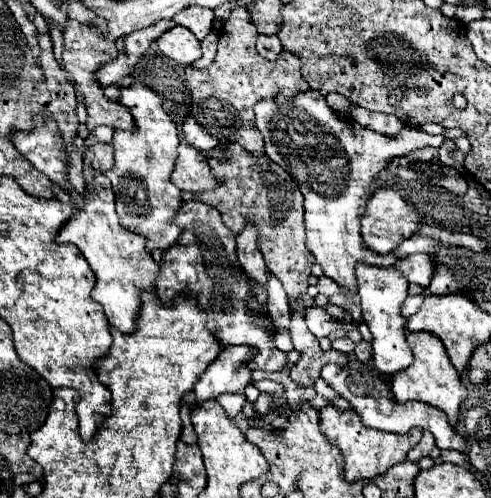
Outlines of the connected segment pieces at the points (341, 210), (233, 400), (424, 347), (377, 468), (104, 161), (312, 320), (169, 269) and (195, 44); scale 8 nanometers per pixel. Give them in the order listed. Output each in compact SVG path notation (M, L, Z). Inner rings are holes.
M309 90L309 92L299 92L295 100L287 100L285 96L277 96L277 100L261 100L255 104L255 126L259 128L263 140L265 140L265 154L279 164L287 174L299 184L299 190L305 198L305 232L307 232L307 248L315 256L315 262L323 268L325 276L335 280L343 292L355 292L357 290L357 280L355 280L355 264L365 262L371 266L393 266L401 258L395 254L375 254L369 248L365 248L361 232L359 232L359 220L365 212L365 204L369 200L369 186L371 180L377 172L387 168L387 164L393 158L407 156L419 148L439 148L441 142L445 140L443 136L429 136L421 128L411 128L405 126L399 136L383 136L379 132L373 132L359 122L335 114L323 96L319 92ZM283 146L287 146L291 152L283 152Z
M227 392L223 396L217 398L217 402L225 408L229 418L235 418L237 412L241 412L243 404L245 404L245 394L237 394L237 392Z
M405 332L405 336L407 336L407 344L413 352L413 364L409 368L393 374L391 392L395 392L395 398L399 402L423 400L423 402L443 410L449 418L449 424L457 426L459 406L461 406L463 398L467 396L467 388L463 386L455 368L451 368L451 362L447 360L447 352L443 352L443 344L439 344L439 340L435 340L435 336L427 336L427 332Z
M333 406L321 408L321 432L329 444L337 446L345 458L345 480L355 482L363 478L375 478L385 474L391 466L403 462L407 452L421 440L421 430L411 428L407 434L393 434L393 432L375 432L373 428L363 426L359 414L355 410L337 410Z
M91 144L83 154L83 168L93 168L107 172L113 166L113 146L111 144Z
M319 306L307 308L305 320L307 320L309 330L311 330L317 338L329 336L335 328L341 328L341 326L343 326L343 320L331 316L331 314L327 312L327 308L319 308Z
M197 200L181 202L179 212L175 214L175 226L181 226L181 236L175 242L175 248L163 252L159 266L161 270L155 278L155 288L163 304L171 304L177 294L189 290L207 312L207 328L215 332L223 348L231 344L247 344L257 348L259 354L249 362L251 370L275 372L285 368L287 354L275 348L275 330L259 328L255 322L259 322L261 318L255 318L255 314L251 314L245 306L245 298L253 290L253 286L237 262L235 234L221 222L219 212Z
M175 26L175 28L167 30L157 40L157 44L159 44L159 50L167 58L171 58L183 66L189 66L201 58L199 40L195 40L195 36L191 36L191 32L187 32L187 28L183 28L183 26Z

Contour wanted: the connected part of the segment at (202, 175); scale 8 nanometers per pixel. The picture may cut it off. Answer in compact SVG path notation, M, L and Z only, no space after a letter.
M189 144L179 146L179 156L175 162L175 168L171 172L171 182L189 192L203 192L217 188L217 180L211 174L211 168L203 154Z

